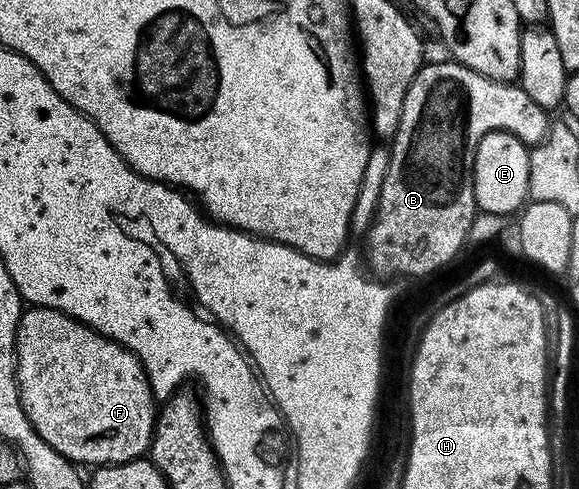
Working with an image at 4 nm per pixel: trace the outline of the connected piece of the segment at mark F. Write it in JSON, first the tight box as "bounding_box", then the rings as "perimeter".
{"bounding_box":[16,305,156,465],"perimeter":[[[30,305],[23,310],[18,322],[16,374],[18,376],[18,395],[22,399],[22,408],[28,417],[28,421],[45,443],[52,445],[52,449],[56,449],[56,453],[60,453],[71,463],[75,465],[83,465],[82,463],[94,463],[93,465],[127,463],[133,459],[143,458],[149,452],[150,442],[154,436],[156,400],[150,388],[150,378],[147,377],[146,370],[142,368],[142,362],[127,347],[121,347],[119,343],[114,343],[108,336],[84,326],[80,320],[73,319],[71,315],[65,315],[56,309]]]}

